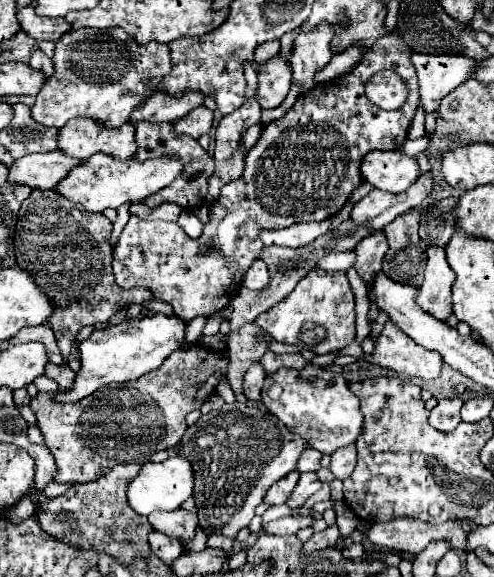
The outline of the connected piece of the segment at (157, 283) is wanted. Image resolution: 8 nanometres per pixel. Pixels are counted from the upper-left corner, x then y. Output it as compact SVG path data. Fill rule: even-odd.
M389 33L381 37L365 55L363 59L343 77L319 83L309 93L301 95L295 105L277 121L271 121L263 127L261 139L249 151L245 161L245 173L241 179L227 183L221 189L219 199L211 207L211 219L205 225L199 239L189 239L177 223L167 221L145 221L131 215L127 227L123 229L115 253L113 253L113 271L115 281L123 289L131 287L147 287L153 295L161 301L173 305L175 313L187 323L193 317L209 317L221 309L225 309L231 299L237 295L245 271L251 267L255 259L261 257L263 241L259 233L263 229L285 229L297 221L323 221L341 211L341 207L351 197L353 189L357 189L361 181L361 159L373 149L399 149L407 139L407 129L415 117L419 105L419 91L417 91L417 75L415 67L411 65L409 47L405 41ZM387 57L387 65L381 65L381 59ZM379 69L397 69L405 85L409 87L407 101L397 111L383 111L375 103L371 103L365 95L365 81Z

